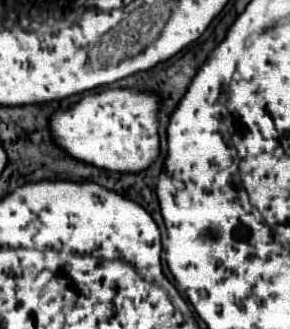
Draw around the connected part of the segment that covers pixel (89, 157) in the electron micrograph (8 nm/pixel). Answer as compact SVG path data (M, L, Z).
M107 89L83 97L69 111L57 113L51 119L51 133L55 143L79 161L109 171L137 173L147 169L159 155L157 107L157 95L131 89Z

